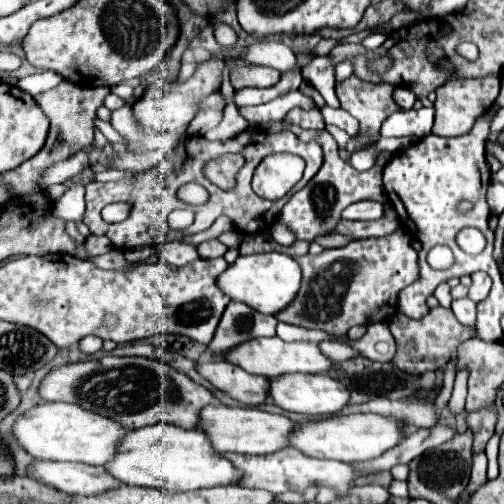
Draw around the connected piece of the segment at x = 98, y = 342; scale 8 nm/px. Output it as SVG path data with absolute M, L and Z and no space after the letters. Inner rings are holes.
M85 336L83 340L79 340L79 348L87 354L91 352L99 352L103 348L103 340L99 336Z

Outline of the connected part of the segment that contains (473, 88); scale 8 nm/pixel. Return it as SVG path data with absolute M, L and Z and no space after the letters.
M485 76L475 80L451 80L436 89L436 100L434 102L435 119L432 134L441 137L457 137L467 134L473 124L475 116L485 114L495 98L499 96L499 78L497 76Z

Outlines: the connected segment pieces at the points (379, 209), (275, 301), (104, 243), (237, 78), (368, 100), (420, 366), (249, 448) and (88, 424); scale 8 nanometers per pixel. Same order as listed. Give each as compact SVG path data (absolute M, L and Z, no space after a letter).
M359 200L343 210L345 220L375 220L383 216L383 204L371 200Z
M281 252L237 256L237 260L229 264L223 276L219 276L217 284L221 292L231 300L239 300L249 308L255 308L257 312L277 314L279 310L289 306L291 300L297 296L297 290L301 284L301 268L291 256Z
M89 236L85 240L85 250L89 254L89 258L95 258L95 256L101 256L105 252L111 250L111 242L107 238L99 238L99 236Z
M251 66L251 68L239 68L231 74L231 84L235 90L245 86L257 86L257 88L269 88L279 82L281 74L273 68L265 66Z
M351 76L343 84L337 84L337 96L341 102L341 108L347 110L353 118L359 122L359 132L356 137L368 136L371 142L359 148L367 149L379 140L379 128L385 118L389 118L393 112L397 112L397 106L393 102L393 84L371 84L363 82L357 76Z
M443 306L431 308L429 314L425 314L419 320L411 320L397 312L389 320L389 330L397 344L393 364L399 366L401 372L407 372L411 376L421 376L427 370L435 372L435 370L445 368L445 364L453 358L457 346L469 338L475 338L475 328L463 328L463 324L459 324L459 320L455 320L455 314Z
M209 404L199 414L197 428L203 430L207 440L211 440L211 446L217 452L239 452L239 454L269 454L277 452L287 446L287 436L297 426L297 422L279 416L269 414L259 408L243 408L243 406L223 406L223 404Z
M41 402L17 416L13 430L15 442L37 460L61 460L61 462L83 462L101 466L117 454L119 440L127 434L117 422L83 410L79 404L65 402Z

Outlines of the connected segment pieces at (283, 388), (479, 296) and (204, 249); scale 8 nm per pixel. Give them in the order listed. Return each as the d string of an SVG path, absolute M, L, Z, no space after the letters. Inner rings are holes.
M287 374L271 378L267 396L273 400L275 406L283 408L285 412L301 412L311 416L335 414L349 402L349 390L339 384L339 380L333 380L327 374Z
M473 272L473 284L469 288L469 298L473 302L481 302L487 298L489 290L491 290L491 278L487 272Z
M207 240L207 242L197 246L197 252L201 258L217 258L217 256L223 256L227 252L227 246L221 244L219 240Z

